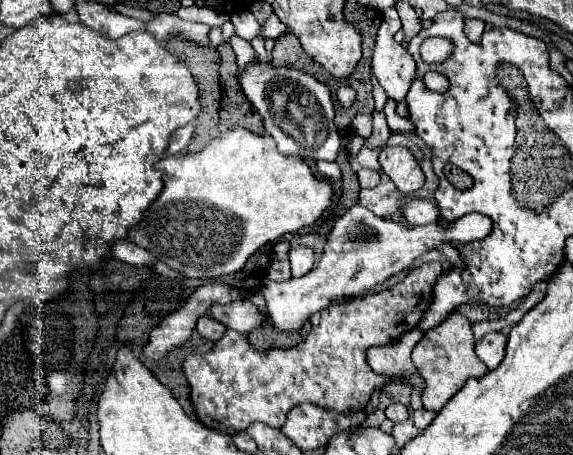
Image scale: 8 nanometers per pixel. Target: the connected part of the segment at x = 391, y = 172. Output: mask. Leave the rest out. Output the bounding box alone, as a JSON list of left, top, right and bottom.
[379,146,425,194]

